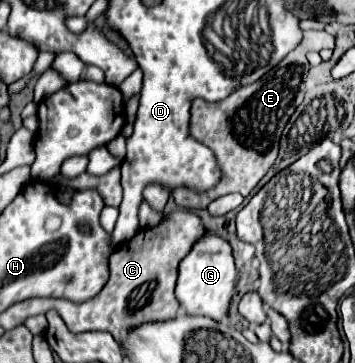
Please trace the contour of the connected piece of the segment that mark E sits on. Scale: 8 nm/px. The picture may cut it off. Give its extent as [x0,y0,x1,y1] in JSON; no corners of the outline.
[173,32,335,210]

